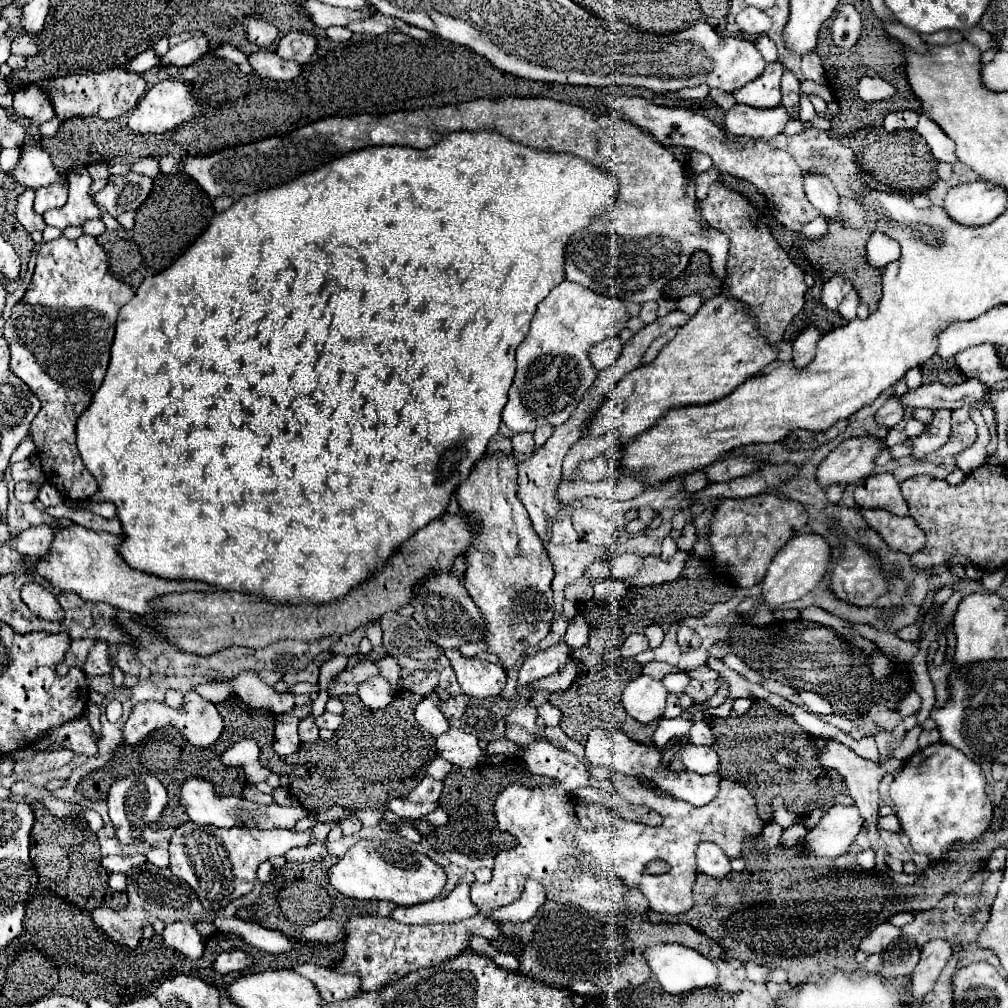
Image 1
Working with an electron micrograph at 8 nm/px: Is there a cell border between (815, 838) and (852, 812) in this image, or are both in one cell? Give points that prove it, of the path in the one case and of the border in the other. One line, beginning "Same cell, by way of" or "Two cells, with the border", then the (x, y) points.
Same cell, by way of (818, 840)

